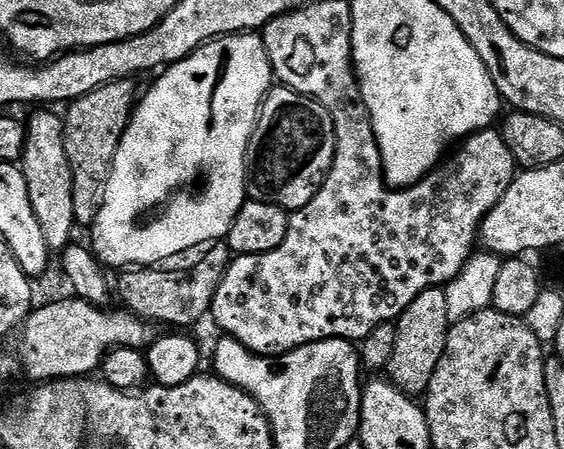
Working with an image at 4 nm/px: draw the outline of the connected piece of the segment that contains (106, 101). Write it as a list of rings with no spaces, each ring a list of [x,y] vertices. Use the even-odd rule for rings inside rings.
[[[132,80],[110,82],[82,98],[71,101],[63,113],[66,158],[70,162],[70,174],[74,182],[72,197],[77,225],[95,224],[100,207],[104,204],[108,179],[112,176],[112,163],[138,100],[138,91],[136,92],[134,85]]]

